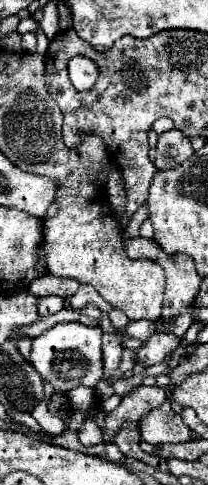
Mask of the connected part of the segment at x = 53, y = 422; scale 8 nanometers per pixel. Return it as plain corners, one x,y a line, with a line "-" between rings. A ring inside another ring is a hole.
44,380
46,398
40,402
31,412
36,419
43,432
52,436
58,435
67,429
66,424
62,419
52,415
48,410
50,396
53,394
53,387

